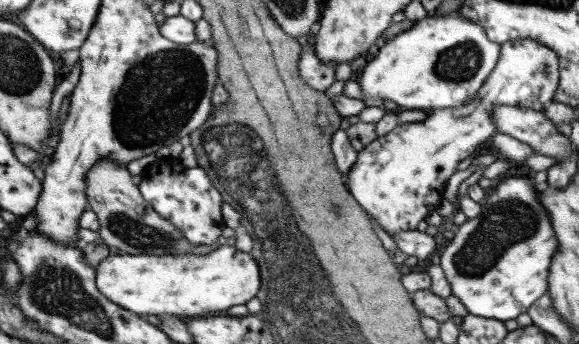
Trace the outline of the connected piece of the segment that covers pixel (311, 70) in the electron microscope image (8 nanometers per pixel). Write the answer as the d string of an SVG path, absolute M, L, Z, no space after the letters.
M310 43L301 47L301 57L297 69L299 69L299 77L305 79L305 83L313 89L325 92L335 82L335 67L329 63L323 65L319 61L319 57L315 55Z

